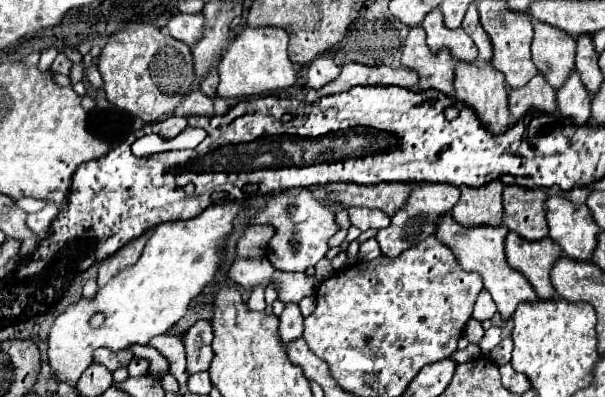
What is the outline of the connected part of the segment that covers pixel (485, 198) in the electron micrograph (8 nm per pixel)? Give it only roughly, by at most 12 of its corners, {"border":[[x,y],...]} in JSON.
{"border":[[503,183],[461,187],[459,225],[501,225]]}

